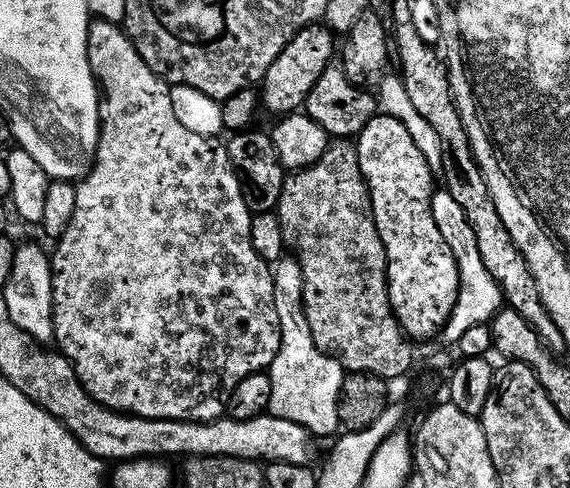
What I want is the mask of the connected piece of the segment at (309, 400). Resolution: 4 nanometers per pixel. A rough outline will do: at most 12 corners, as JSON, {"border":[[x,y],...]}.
{"border":[[336,362],[268,368],[268,414],[310,436],[338,430]]}

